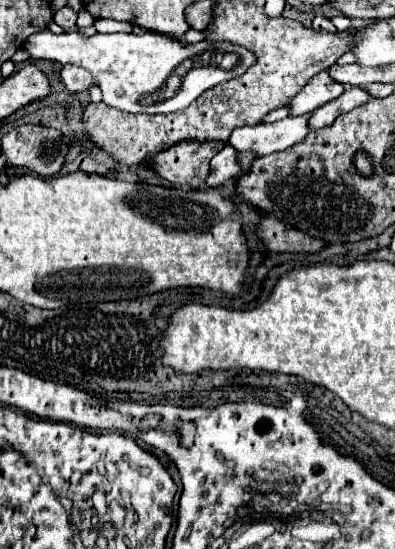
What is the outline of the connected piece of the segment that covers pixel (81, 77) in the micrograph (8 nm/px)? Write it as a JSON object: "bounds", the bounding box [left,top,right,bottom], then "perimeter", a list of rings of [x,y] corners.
{"bounds":[60,65,96,93],"perimeter":[[[66,65],[60,71],[64,85],[72,91],[72,93],[82,93],[82,91],[90,91],[92,85],[96,85],[96,79],[90,75],[90,71],[82,69],[82,67],[74,67],[74,65]]]}

